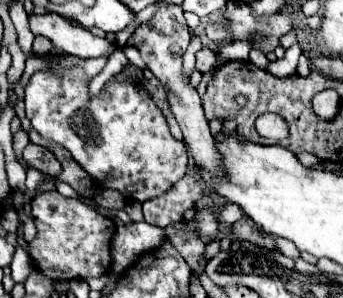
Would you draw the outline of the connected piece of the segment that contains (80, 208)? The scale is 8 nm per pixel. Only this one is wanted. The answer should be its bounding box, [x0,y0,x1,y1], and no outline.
[28,192,114,282]

